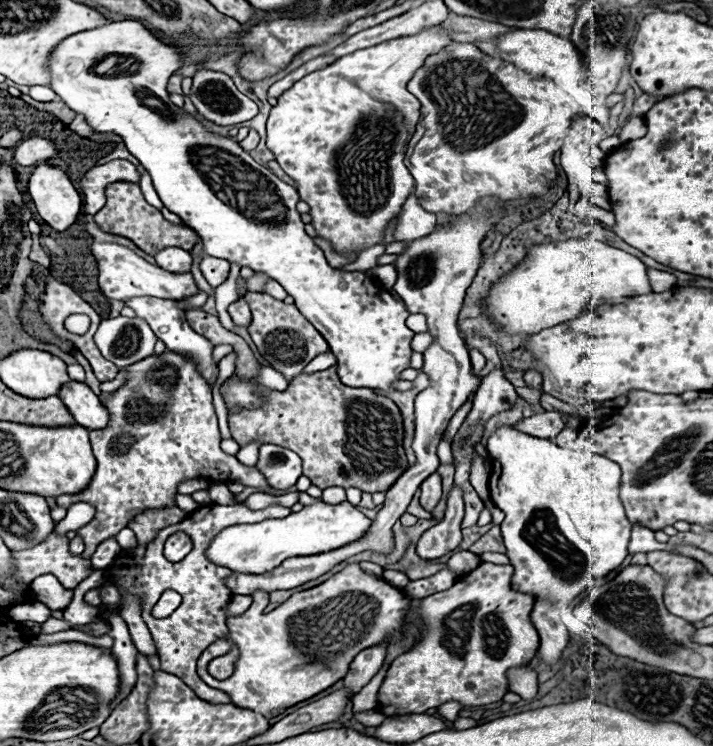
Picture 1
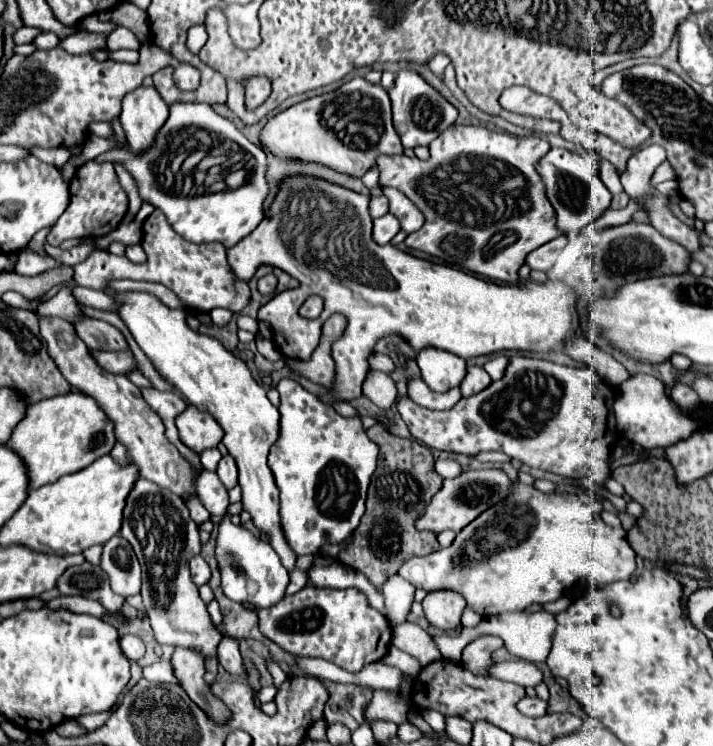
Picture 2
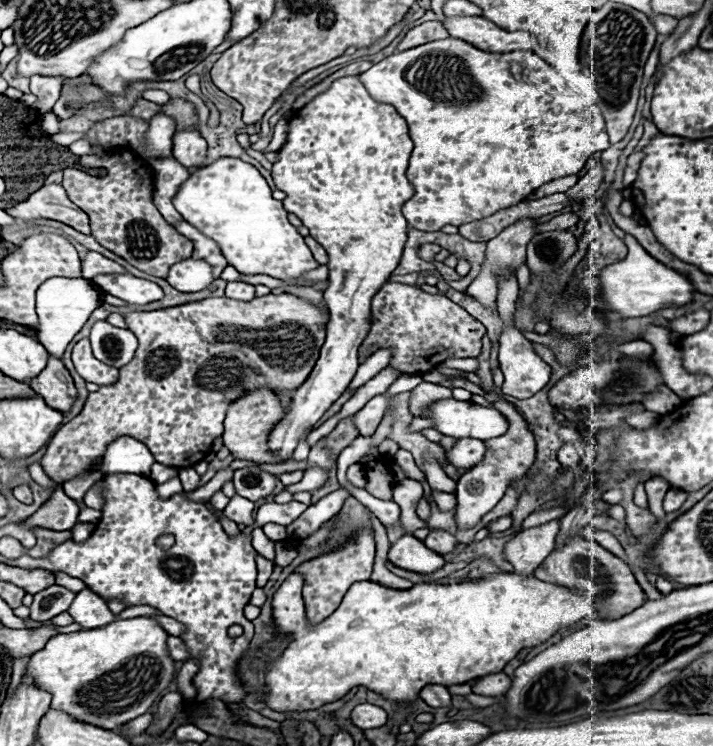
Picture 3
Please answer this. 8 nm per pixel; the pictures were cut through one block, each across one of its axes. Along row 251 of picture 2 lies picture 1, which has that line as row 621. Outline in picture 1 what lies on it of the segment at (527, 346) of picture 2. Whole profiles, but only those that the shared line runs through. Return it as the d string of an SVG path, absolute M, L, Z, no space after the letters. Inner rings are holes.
M358 564L346 566L324 584L290 596L276 610L263 613L269 603L269 594L254 592L253 606L259 604L259 614L254 607L234 620L228 620L230 636L210 644L198 658L198 674L206 684L230 696L232 704L258 712L266 718L282 714L288 706L324 692L348 672L350 662L362 648L380 644L402 628L402 618L410 600L402 590L384 580L370 578ZM232 646L238 646L240 656L234 674L226 680L216 680L208 674L210 660L224 656Z

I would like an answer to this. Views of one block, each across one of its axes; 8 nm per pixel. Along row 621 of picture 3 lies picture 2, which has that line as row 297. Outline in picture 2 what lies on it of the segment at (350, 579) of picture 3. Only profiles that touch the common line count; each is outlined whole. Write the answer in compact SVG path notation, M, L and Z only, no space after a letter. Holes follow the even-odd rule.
M310 296L302 308L300 308L300 314L304 318L318 318L322 314L322 298L320 296Z

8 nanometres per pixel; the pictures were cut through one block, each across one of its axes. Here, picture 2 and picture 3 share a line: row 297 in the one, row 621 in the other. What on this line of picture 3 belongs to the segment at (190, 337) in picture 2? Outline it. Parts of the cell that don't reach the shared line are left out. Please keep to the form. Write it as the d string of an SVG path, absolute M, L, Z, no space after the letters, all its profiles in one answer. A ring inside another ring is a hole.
M150 618L116 620L94 630L56 634L42 650L30 656L24 678L32 678L38 688L52 694L52 710L66 712L78 722L114 730L148 712L148 708L162 698L162 690L174 680L176 670L174 660L166 652L166 636L168 634Z

